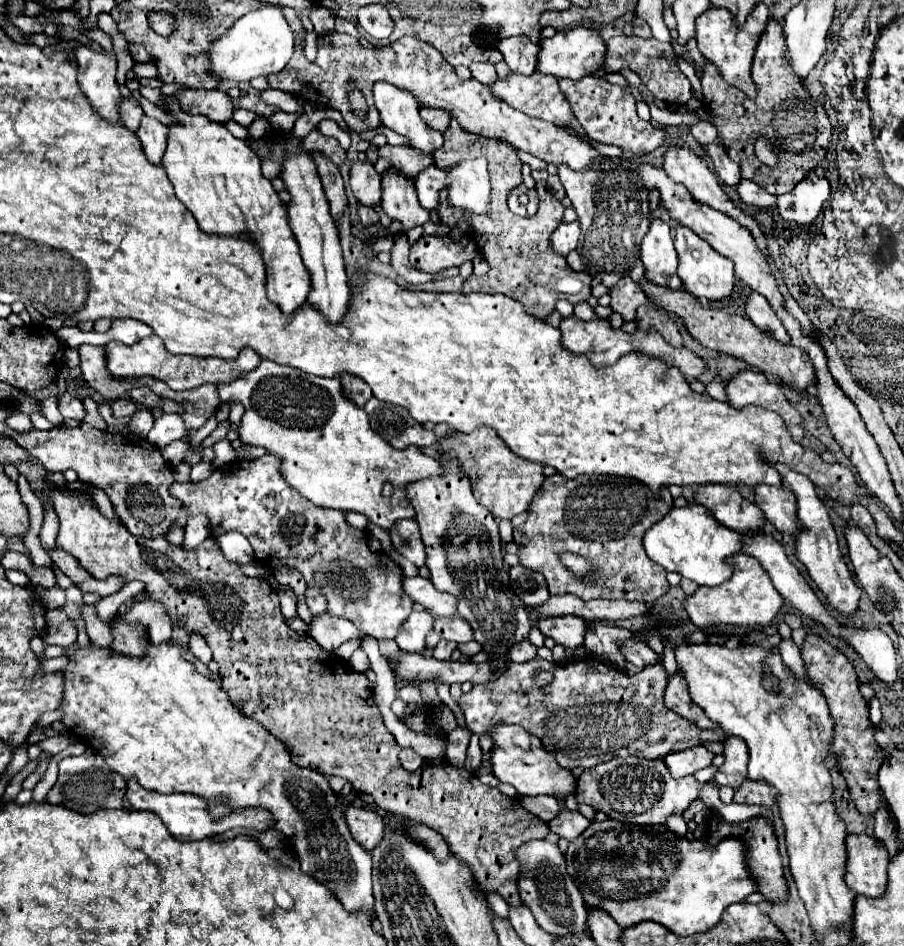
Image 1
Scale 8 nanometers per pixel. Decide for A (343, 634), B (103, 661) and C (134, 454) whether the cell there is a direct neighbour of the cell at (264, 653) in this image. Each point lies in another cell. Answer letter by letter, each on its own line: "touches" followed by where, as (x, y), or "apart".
A: touches (318, 645)
B: touches (267, 731)
C: touches (138, 535)

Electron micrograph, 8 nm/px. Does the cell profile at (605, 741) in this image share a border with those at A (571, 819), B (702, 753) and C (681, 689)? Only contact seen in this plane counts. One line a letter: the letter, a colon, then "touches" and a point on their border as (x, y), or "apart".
A: apart
B: touches (683, 750)
C: touches (682, 715)

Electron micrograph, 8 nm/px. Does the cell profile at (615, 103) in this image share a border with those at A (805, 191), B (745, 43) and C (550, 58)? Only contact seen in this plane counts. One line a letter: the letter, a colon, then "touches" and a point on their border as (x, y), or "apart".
A: apart
B: apart
C: touches (577, 79)

